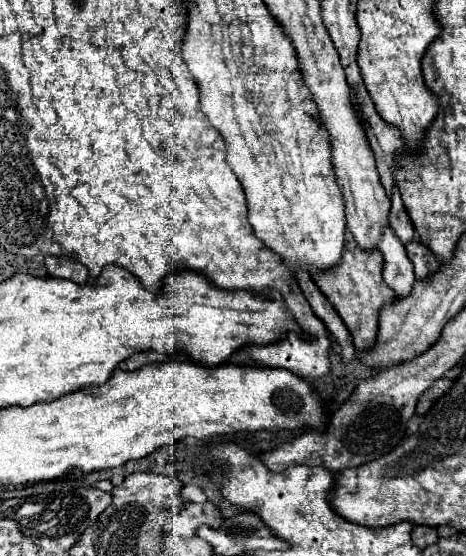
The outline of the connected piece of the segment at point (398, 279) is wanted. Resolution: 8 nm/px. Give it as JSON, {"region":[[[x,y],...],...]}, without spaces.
{"region":[[[387,229],[387,233],[383,233],[379,251],[383,253],[383,259],[385,259],[383,277],[385,277],[387,285],[395,291],[397,297],[407,297],[415,283],[413,263],[409,261],[403,243],[391,233],[391,229]]]}

